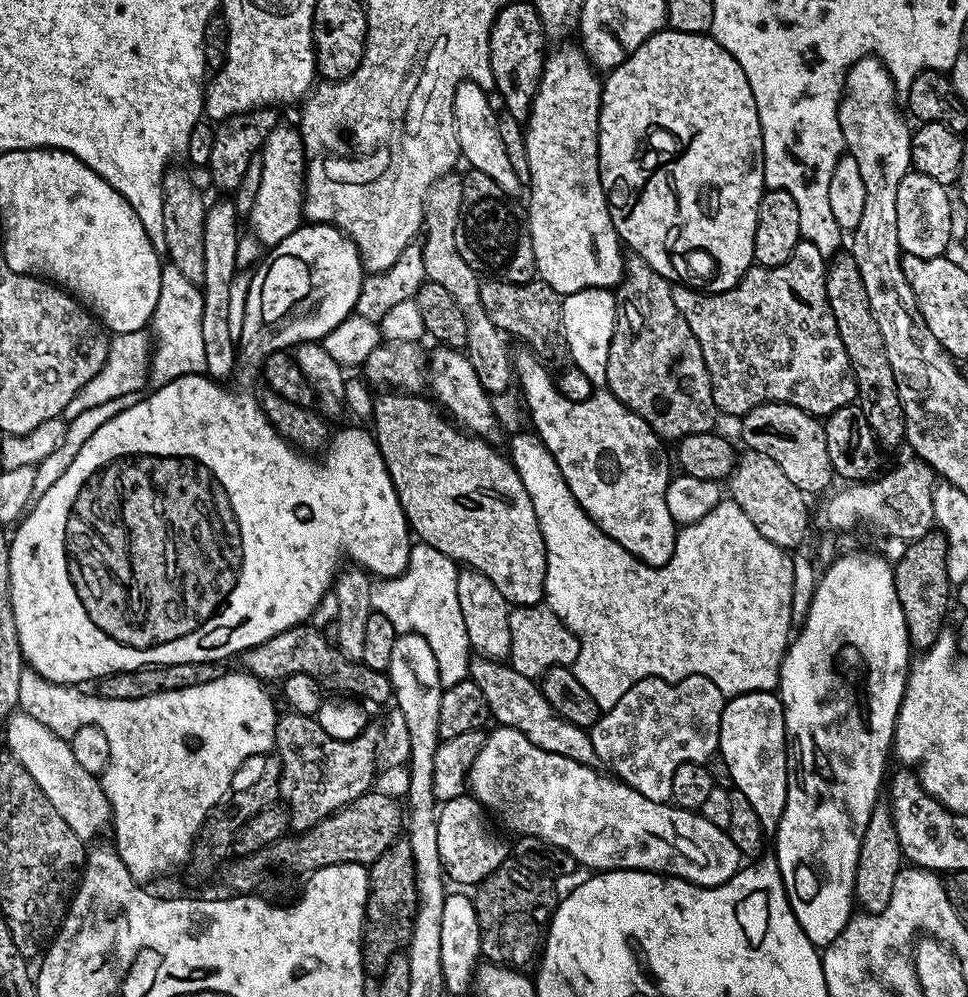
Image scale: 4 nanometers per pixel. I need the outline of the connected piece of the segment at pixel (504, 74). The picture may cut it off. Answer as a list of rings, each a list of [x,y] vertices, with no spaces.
[[[531,2],[524,4],[505,3],[492,24],[488,39],[490,46],[490,67],[493,70],[495,91],[502,94],[505,109],[515,120],[524,122],[532,109],[532,99],[540,85],[546,59],[546,37],[543,24]]]

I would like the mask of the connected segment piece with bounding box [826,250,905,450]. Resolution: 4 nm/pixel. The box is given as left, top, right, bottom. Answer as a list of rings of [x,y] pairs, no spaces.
[[[848,250],[837,252],[827,261],[827,266],[826,298],[856,379],[855,403],[860,405],[866,422],[870,422],[870,430],[881,449],[896,448],[905,443],[902,398],[898,398],[898,382],[894,382],[894,370],[890,370],[890,358],[886,358],[886,342],[882,342],[878,318],[870,310],[870,298],[866,295],[866,286],[862,286],[862,270],[858,270],[858,262],[854,262]]]

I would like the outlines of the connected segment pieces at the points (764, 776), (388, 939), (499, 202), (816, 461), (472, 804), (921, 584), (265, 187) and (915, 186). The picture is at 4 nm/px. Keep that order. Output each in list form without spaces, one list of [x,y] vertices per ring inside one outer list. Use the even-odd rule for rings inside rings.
[[[775,691],[747,692],[741,696],[731,697],[725,703],[718,737],[718,756],[726,762],[726,766],[730,766],[731,787],[742,790],[742,794],[746,794],[746,799],[754,806],[758,818],[764,821],[765,833],[775,833],[780,825],[782,812],[786,810],[790,775],[790,741],[784,725],[784,707]]]
[[[401,838],[387,848],[368,868],[368,901],[364,907],[364,934],[360,938],[362,962],[369,977],[384,975],[386,962],[395,952],[404,952],[414,930],[416,917],[416,875],[414,858],[407,839]]]
[[[475,170],[463,173],[462,206],[460,207],[460,229],[458,230],[458,254],[478,274],[488,278],[528,284],[537,279],[534,246],[530,238],[525,213],[516,205],[517,201],[505,194],[502,186]]]
[[[770,403],[754,406],[739,417],[738,424],[740,436],[744,439],[743,447],[766,454],[766,458],[774,458],[774,462],[778,462],[778,467],[785,472],[786,478],[790,478],[790,482],[794,482],[794,486],[798,486],[798,490],[805,494],[827,493],[833,487],[834,473],[830,454],[826,450],[824,425],[817,417],[803,412],[798,406]]]
[[[461,794],[441,803],[438,816],[438,854],[443,860],[445,877],[456,886],[467,888],[480,884],[503,867],[510,856],[510,846],[490,826],[482,803],[470,794]]]
[[[929,534],[921,540],[911,541],[905,548],[908,549],[901,554],[900,561],[894,564],[898,602],[906,618],[909,641],[923,650],[940,635],[940,623],[948,612],[948,600],[950,604],[950,581],[946,568],[948,542],[943,535]]]
[[[277,123],[270,137],[270,179],[265,178],[254,198],[250,215],[251,235],[259,240],[265,249],[275,248],[282,238],[290,238],[294,230],[301,227],[304,210],[304,174],[308,171],[308,159],[304,157],[304,143],[300,129],[295,123]]]
[[[910,170],[902,183],[898,185],[898,242],[901,253],[918,258],[934,258],[945,255],[952,240],[952,200],[948,197],[949,189],[945,185],[934,182],[934,178],[926,178],[926,174]]]

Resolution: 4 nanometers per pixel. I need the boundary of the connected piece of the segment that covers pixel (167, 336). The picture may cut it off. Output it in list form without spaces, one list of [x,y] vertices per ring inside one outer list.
[[[171,266],[165,267],[160,273],[160,293],[158,294],[158,302],[156,309],[150,321],[151,331],[154,333],[154,347],[151,349],[151,373],[150,380],[153,385],[159,386],[169,384],[183,376],[198,376],[206,373],[206,349],[202,346],[202,302],[204,301],[204,293],[193,281],[187,280],[182,273]]]

